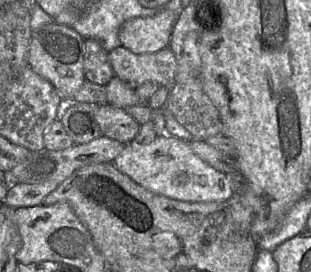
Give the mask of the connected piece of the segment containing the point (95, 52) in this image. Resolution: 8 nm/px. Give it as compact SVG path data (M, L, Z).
M85 40L83 67L87 81L106 86L114 77L108 54L109 52L97 40Z

